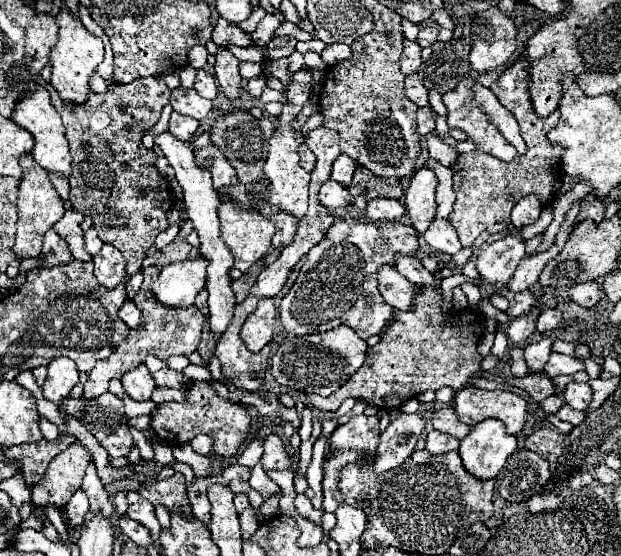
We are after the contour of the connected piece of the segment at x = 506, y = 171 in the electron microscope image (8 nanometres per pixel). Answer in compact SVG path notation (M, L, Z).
M520 57L514 65L502 71L500 79L490 87L498 101L516 117L520 135L528 145L528 153L514 157L510 163L496 161L490 155L480 155L478 151L460 153L456 163L452 165L454 171L454 211L450 213L450 221L454 223L462 247L472 247L474 241L494 223L510 223L510 211L518 199L524 195L536 193L542 205L548 205L554 199L554 185L560 181L560 159L564 147L558 143L548 141L548 131L558 123L558 109L550 117L538 117L532 99L528 93L528 59Z

